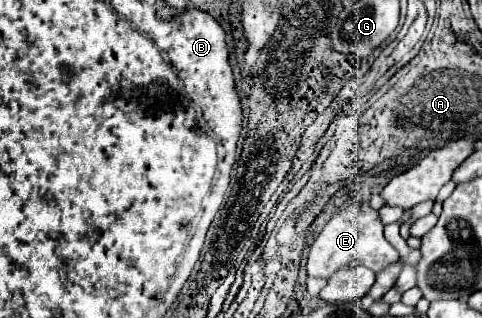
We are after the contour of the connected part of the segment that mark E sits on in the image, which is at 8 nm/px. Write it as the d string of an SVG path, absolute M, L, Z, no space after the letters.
M369 201L351 203L339 209L323 227L319 237L315 237L309 259L307 259L307 275L309 277L331 277L343 265L359 265L371 269L373 273L381 273L389 265L399 261L399 253L383 235L383 221L379 213L369 205Z

